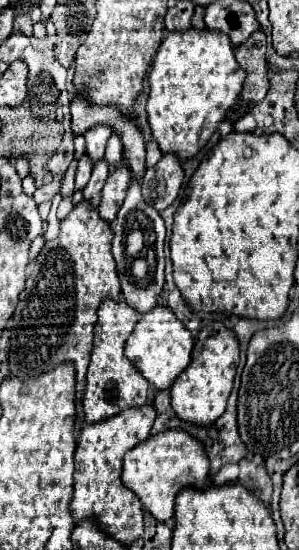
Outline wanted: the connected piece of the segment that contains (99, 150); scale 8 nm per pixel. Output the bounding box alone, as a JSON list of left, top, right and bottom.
[84,126,112,164]

